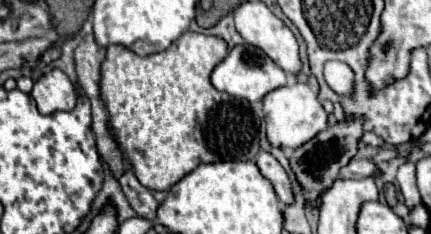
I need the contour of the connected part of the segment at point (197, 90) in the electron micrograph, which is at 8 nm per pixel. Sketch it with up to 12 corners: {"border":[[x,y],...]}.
{"border":[[184,33],[110,45],[100,99],[150,191],[200,163],[254,161],[260,119],[216,91],[228,53]]}

